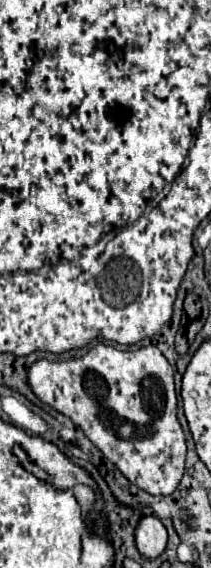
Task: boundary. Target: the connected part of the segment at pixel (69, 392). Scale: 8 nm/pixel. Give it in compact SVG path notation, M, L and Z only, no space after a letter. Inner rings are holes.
M99 342L85 356L49 362L37 360L27 370L27 382L33 394L55 408L57 412L69 416L77 428L121 470L121 474L141 490L153 496L169 496L179 486L185 472L185 434L177 420L177 394L173 384L173 368L167 358L155 346L143 346L139 350L115 350Z

